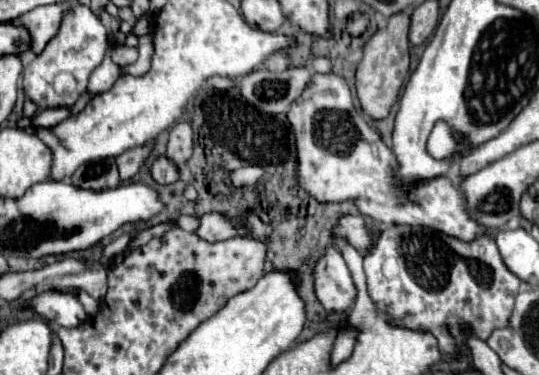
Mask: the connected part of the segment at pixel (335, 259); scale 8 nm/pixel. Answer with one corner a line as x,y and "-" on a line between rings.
326,246
314,266
314,292
318,302
326,310
346,312
356,300
356,288
350,270
336,250
336,246

